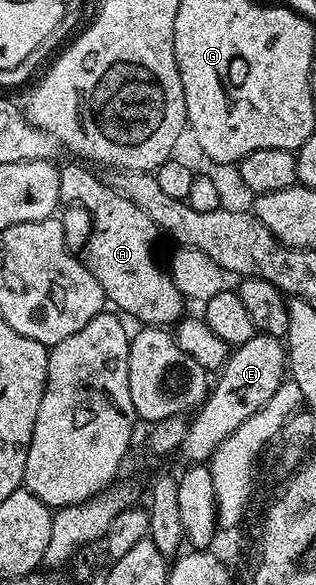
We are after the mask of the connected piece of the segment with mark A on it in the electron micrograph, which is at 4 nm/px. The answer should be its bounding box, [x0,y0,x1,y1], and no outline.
[59,162,185,326]

